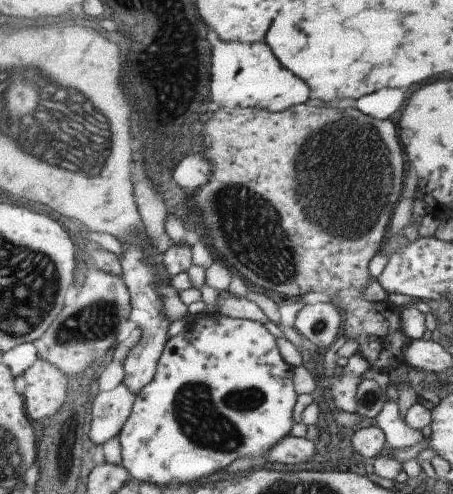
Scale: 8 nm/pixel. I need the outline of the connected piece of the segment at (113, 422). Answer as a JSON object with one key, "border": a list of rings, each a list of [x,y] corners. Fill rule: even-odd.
{"border":[[[125,384],[115,386],[111,391],[99,392],[92,402],[91,423],[84,433],[94,445],[104,444],[113,437],[119,436],[126,420],[132,415],[136,394]]]}

